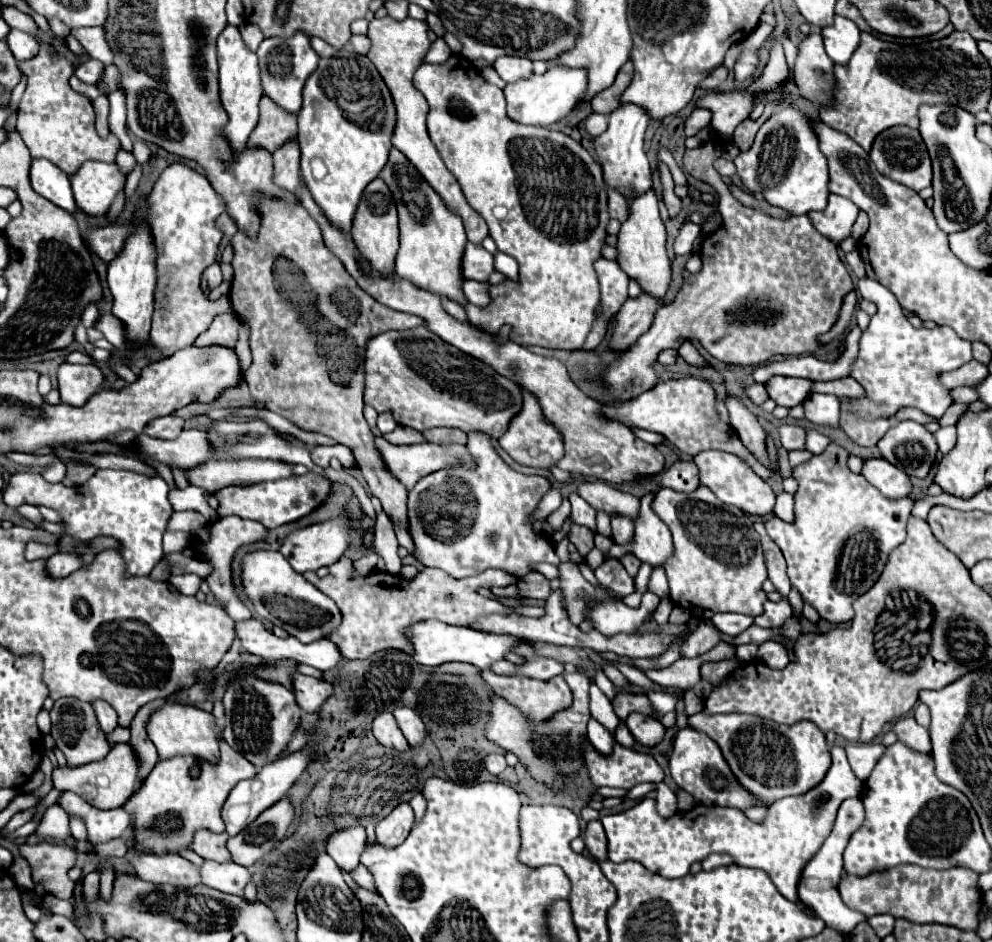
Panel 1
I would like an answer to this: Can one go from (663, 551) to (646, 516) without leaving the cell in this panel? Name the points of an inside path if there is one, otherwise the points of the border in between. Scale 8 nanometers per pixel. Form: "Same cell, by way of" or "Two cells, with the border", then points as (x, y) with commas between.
Same cell, by way of (660, 542)

